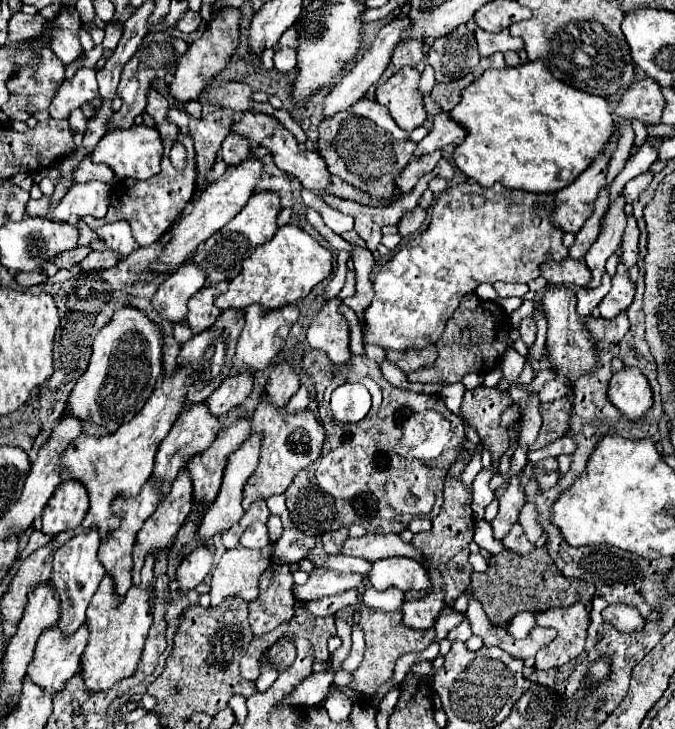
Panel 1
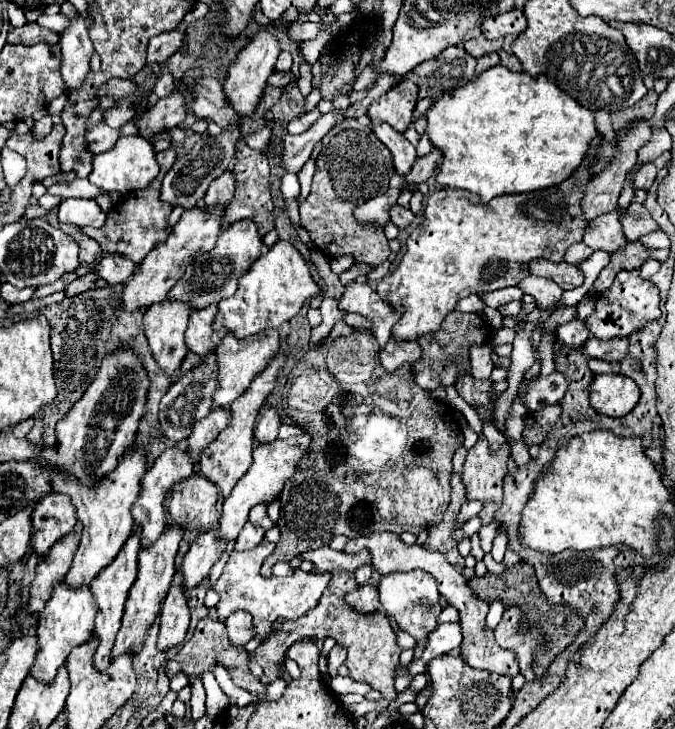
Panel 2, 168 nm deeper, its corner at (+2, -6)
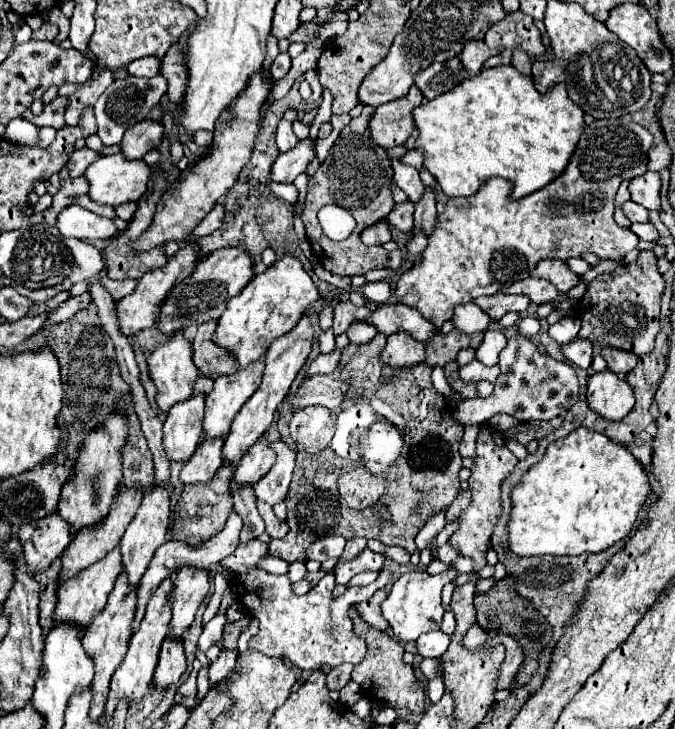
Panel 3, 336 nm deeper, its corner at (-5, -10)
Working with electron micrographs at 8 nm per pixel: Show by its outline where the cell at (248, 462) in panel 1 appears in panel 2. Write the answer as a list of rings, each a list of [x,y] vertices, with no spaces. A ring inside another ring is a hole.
[[[216,529],[206,531],[204,535],[198,535],[196,541],[190,545],[190,551],[186,553],[180,573],[182,573],[182,587],[186,591],[198,587],[214,567],[214,563],[220,559],[220,555],[226,549],[226,541],[216,539]]]

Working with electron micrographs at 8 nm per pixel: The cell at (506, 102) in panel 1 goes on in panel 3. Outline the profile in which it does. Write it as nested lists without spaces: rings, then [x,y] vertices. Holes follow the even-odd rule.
[[[511,65],[483,69],[455,89],[417,107],[413,119],[419,129],[415,147],[423,149],[425,167],[437,177],[447,197],[473,195],[491,177],[503,177],[513,183],[511,199],[521,199],[543,189],[567,169],[567,161],[575,153],[579,135],[585,127],[585,113],[567,97],[563,85],[553,85],[547,93],[539,93],[533,87],[531,77],[521,75]]]

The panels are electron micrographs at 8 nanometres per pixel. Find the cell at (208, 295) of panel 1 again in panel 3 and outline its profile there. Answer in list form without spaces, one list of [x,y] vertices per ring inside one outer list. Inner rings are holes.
[[[217,321],[201,323],[193,339],[193,361],[199,373],[209,375],[209,377],[235,373],[239,367],[237,360],[213,341],[215,327],[217,327]]]

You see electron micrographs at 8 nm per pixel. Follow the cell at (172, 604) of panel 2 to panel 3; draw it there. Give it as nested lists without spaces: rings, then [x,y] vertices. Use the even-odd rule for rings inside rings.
[[[165,639],[159,651],[159,663],[155,669],[153,683],[157,687],[169,687],[179,681],[185,667],[187,663],[185,663],[183,639]]]

